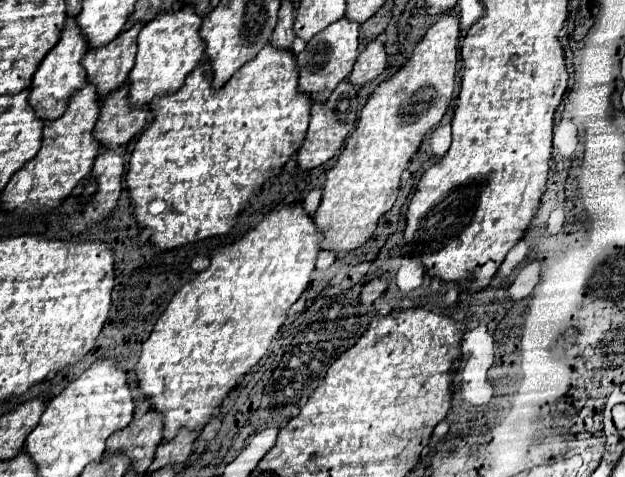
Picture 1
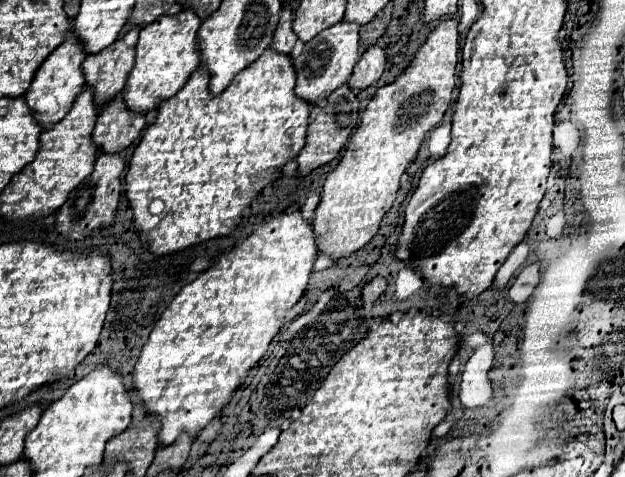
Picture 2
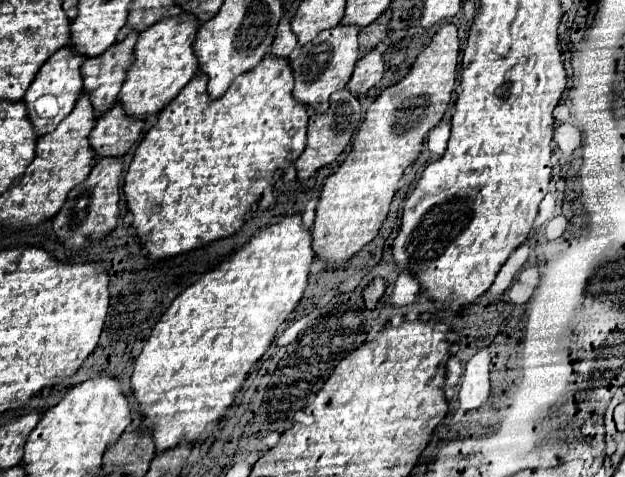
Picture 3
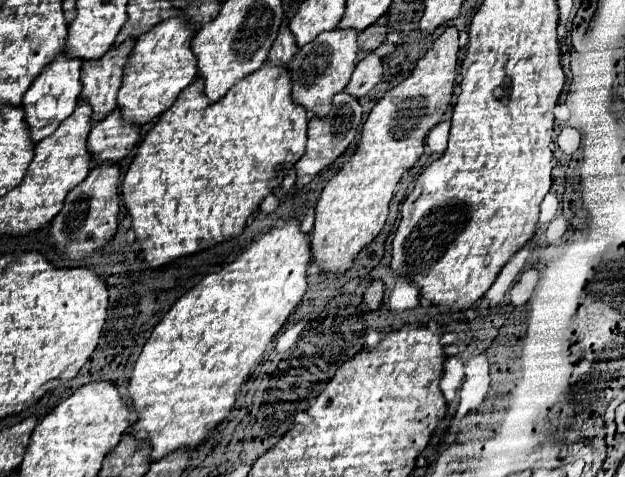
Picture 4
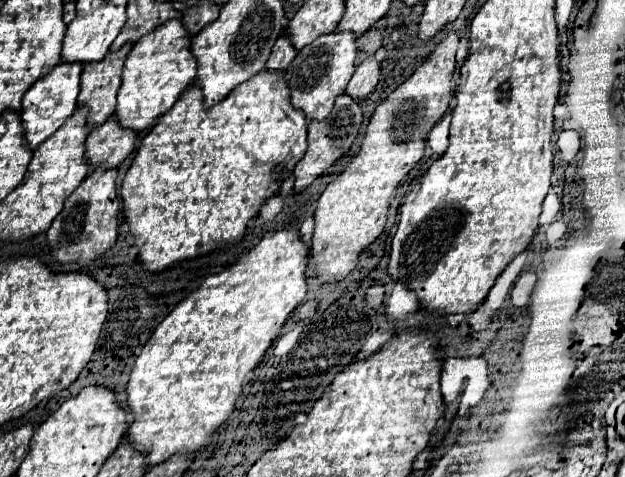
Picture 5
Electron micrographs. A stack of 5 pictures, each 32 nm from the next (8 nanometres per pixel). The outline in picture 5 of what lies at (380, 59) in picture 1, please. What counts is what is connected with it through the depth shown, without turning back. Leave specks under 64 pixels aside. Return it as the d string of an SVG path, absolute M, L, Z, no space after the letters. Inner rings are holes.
M368 56L356 68L356 72L346 88L346 94L350 94L354 100L366 98L374 90L374 86L378 84L378 80L380 80L380 62L374 56Z

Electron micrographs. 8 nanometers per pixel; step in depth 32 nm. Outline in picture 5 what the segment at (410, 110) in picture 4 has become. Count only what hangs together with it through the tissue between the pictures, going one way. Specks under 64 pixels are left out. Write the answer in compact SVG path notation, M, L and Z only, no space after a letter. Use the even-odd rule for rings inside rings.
M450 30L444 40L436 44L434 52L430 52L430 56L416 68L416 72L376 106L366 126L360 152L318 198L310 256L316 264L320 282L338 282L346 278L358 264L360 252L382 234L396 186L422 158L428 132L448 110L456 50L458 34Z

